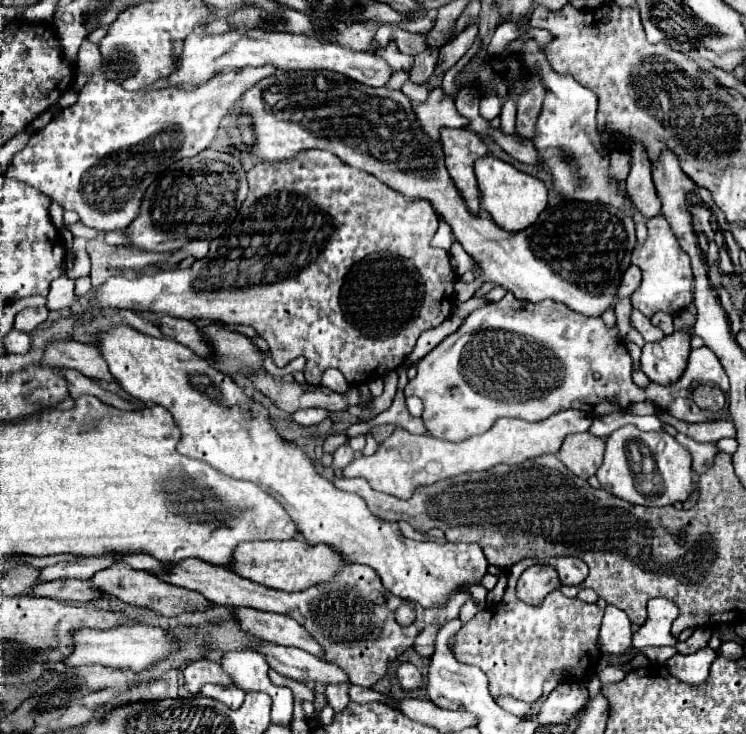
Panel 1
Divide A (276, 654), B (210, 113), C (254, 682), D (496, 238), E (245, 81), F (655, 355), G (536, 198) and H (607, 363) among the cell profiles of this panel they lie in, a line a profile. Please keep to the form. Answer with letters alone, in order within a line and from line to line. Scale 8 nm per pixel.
A
B E
C
D
F
G
H

